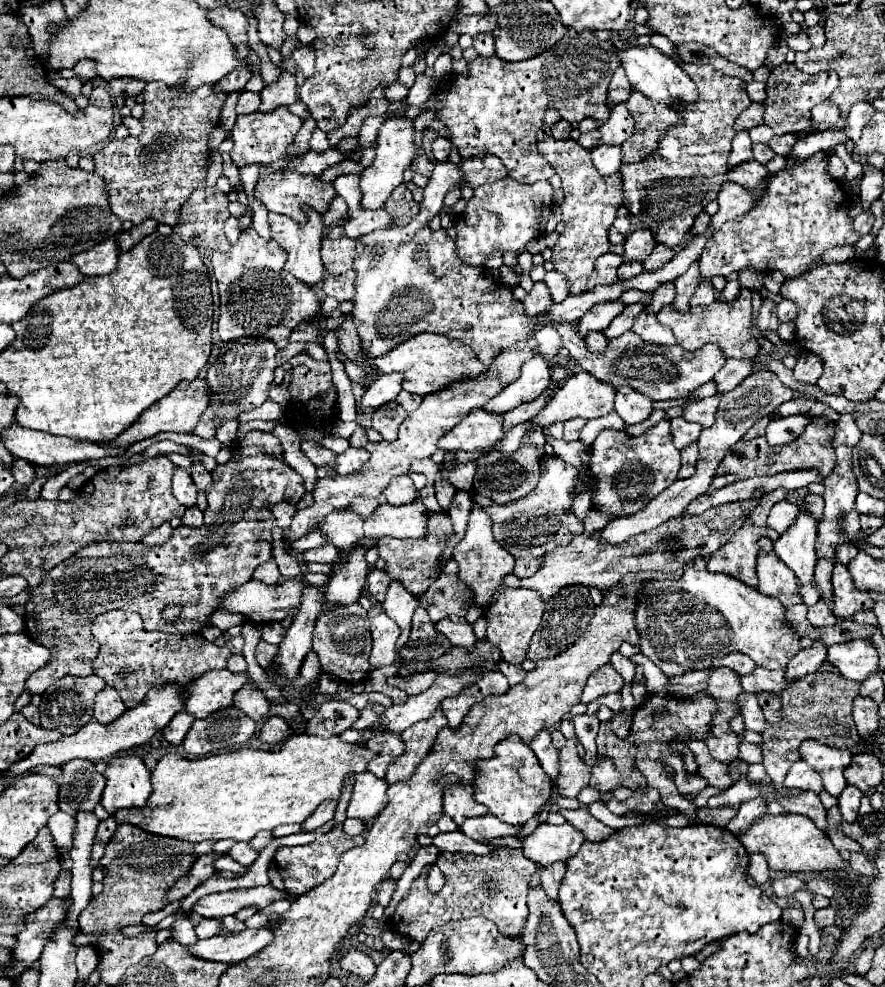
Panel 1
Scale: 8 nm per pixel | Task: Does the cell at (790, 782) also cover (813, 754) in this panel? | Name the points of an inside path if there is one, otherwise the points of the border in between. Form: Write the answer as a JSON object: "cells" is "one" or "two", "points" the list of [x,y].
{"cells":"two","points":[[800,759],[804,760],[807,764],[809,764],[810,767],[813,767],[818,772],[818,775],[821,776],[824,790]]}

